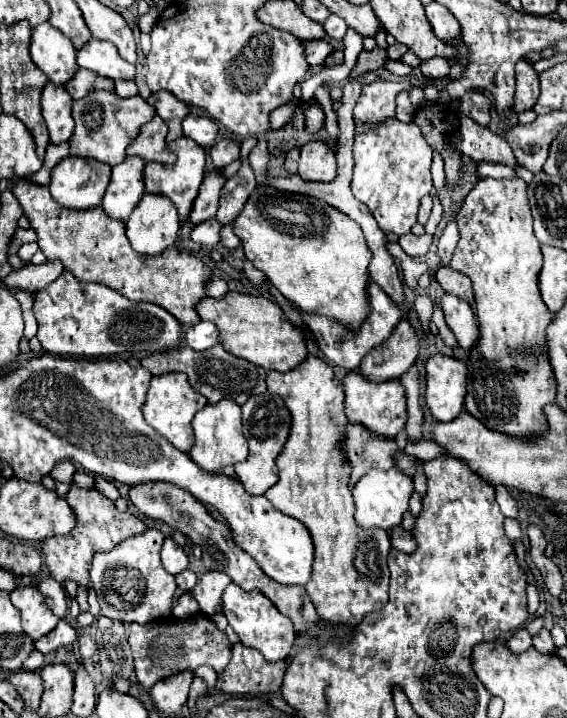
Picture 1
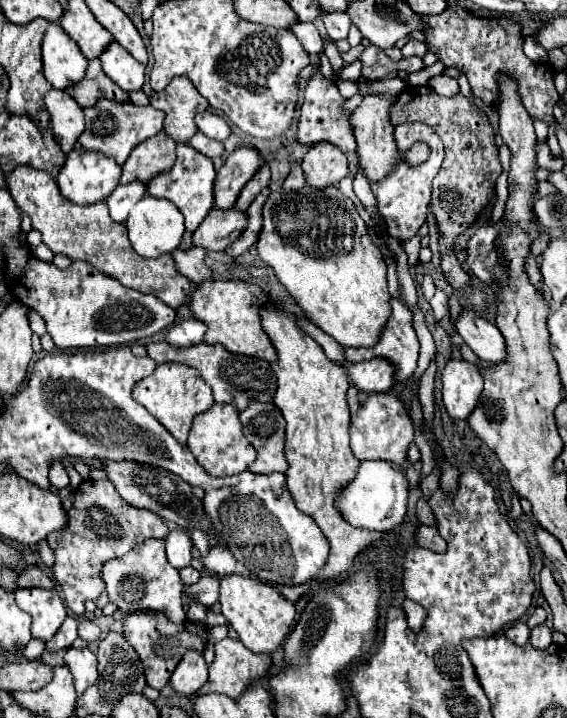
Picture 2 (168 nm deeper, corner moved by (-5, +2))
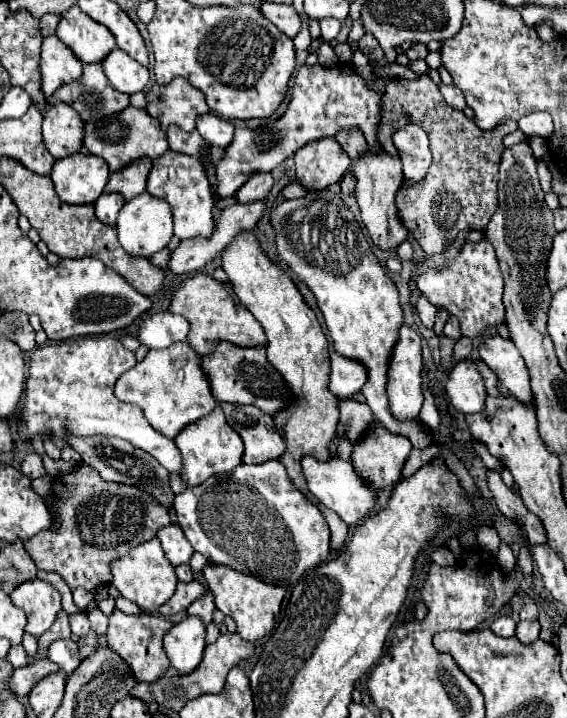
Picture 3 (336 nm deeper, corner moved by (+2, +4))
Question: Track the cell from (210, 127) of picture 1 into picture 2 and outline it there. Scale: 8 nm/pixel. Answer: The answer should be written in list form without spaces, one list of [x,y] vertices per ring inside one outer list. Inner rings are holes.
[[[208,111],[198,113],[198,115],[194,117],[194,121],[196,121],[198,129],[200,129],[206,137],[210,137],[210,139],[226,141],[226,137],[230,135],[230,127],[228,127],[228,123],[226,123],[222,117],[214,115],[214,113],[208,113]]]

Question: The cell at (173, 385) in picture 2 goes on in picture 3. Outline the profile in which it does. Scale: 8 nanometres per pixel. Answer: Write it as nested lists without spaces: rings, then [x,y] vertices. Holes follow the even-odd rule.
[[[177,341],[167,349],[151,349],[141,363],[123,373],[115,383],[115,397],[125,403],[139,405],[149,425],[173,439],[183,427],[209,415],[217,401],[211,395],[209,379],[201,367],[201,357],[185,343]]]

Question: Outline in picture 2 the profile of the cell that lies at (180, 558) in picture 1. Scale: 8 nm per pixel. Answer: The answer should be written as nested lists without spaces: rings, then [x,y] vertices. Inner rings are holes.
[[[174,529],[174,531],[168,533],[168,537],[164,541],[166,541],[166,555],[168,555],[168,561],[170,561],[172,567],[182,569],[182,567],[190,565],[192,539],[190,539],[190,535],[186,531]]]

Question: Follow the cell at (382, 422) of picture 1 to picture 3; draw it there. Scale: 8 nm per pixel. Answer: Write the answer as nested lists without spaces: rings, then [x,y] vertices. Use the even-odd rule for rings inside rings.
[[[379,423],[375,433],[363,437],[353,447],[355,473],[375,491],[393,487],[401,479],[401,469],[411,451],[411,441],[403,435],[391,435]]]

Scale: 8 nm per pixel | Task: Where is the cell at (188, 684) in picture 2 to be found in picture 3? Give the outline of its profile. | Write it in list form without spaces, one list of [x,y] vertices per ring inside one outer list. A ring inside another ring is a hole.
[[[185,615],[163,637],[165,653],[179,673],[191,673],[203,659],[205,623],[201,617]]]

